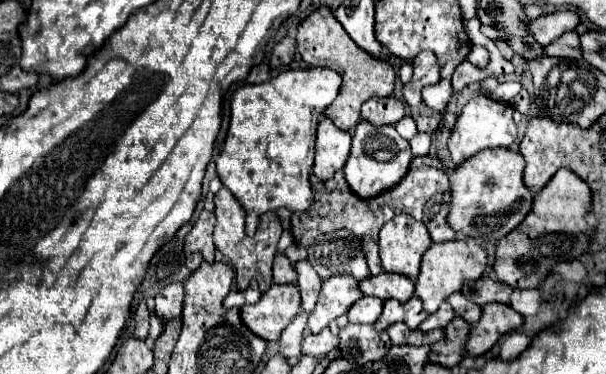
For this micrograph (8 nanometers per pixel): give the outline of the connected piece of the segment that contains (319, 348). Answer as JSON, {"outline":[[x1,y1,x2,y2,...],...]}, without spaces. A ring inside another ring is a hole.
{"outline":[[323,328,323,332,319,332,319,334,307,334,305,336,301,354,313,356,313,358,321,358,321,356,329,354,337,346,339,346,339,338,333,336,329,332,329,328]]}

